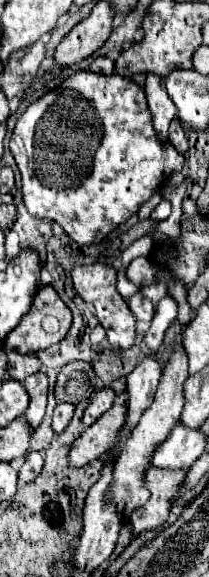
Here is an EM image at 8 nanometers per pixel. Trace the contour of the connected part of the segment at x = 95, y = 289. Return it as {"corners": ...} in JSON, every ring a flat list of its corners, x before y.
{"corners":[[92,264,92,266,76,266,72,270,72,282,76,292,82,296,82,300,94,304,96,318,106,330,106,338,114,348,130,348,136,338,136,318,132,316,128,302,118,294,116,290,116,270,108,264]]}

